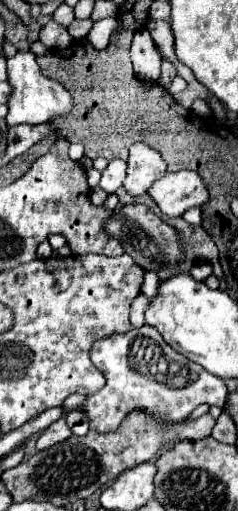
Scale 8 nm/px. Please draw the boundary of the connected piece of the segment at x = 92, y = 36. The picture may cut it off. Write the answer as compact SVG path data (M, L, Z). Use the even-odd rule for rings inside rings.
M118 16L95 21L93 27L91 27L91 31L83 37L83 41L89 43L89 45L91 45L93 49L97 49L97 51L104 49L109 44L113 30L119 26L116 25L116 21L118 21Z

